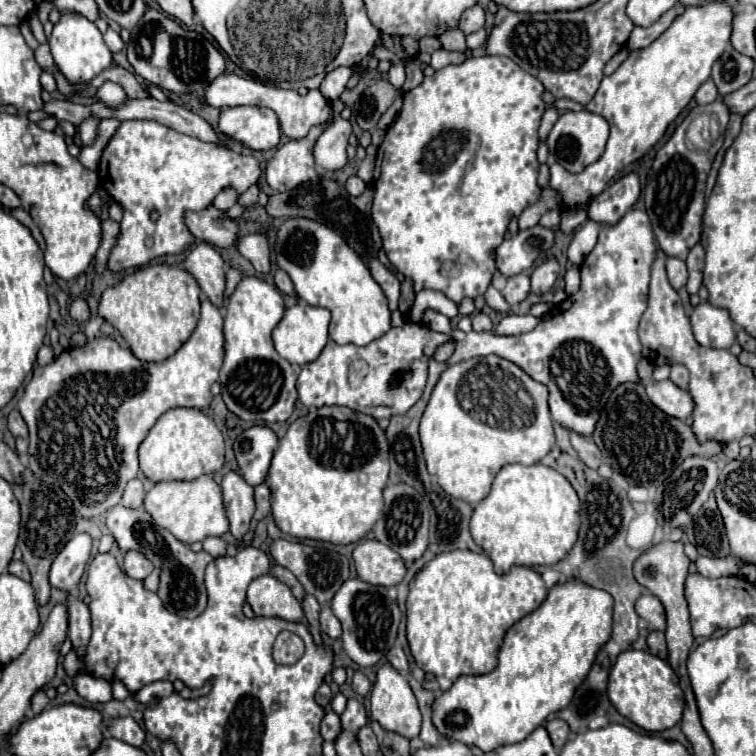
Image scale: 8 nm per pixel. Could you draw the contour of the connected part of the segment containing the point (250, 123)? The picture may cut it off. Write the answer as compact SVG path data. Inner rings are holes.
M229 107L221 111L219 129L229 139L253 151L267 151L279 145L281 131L277 115L265 107Z

